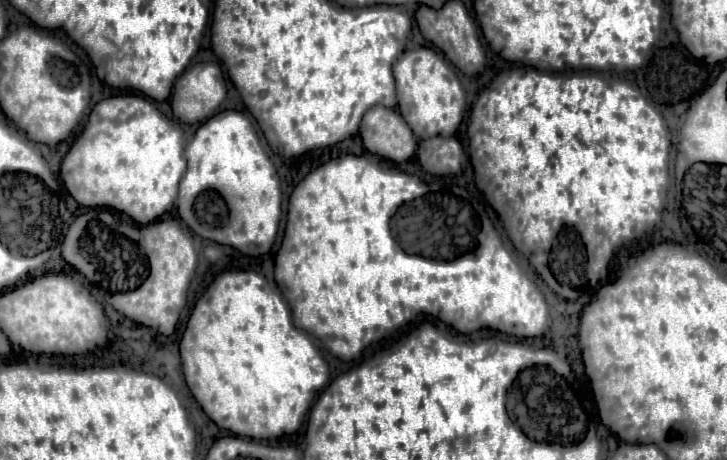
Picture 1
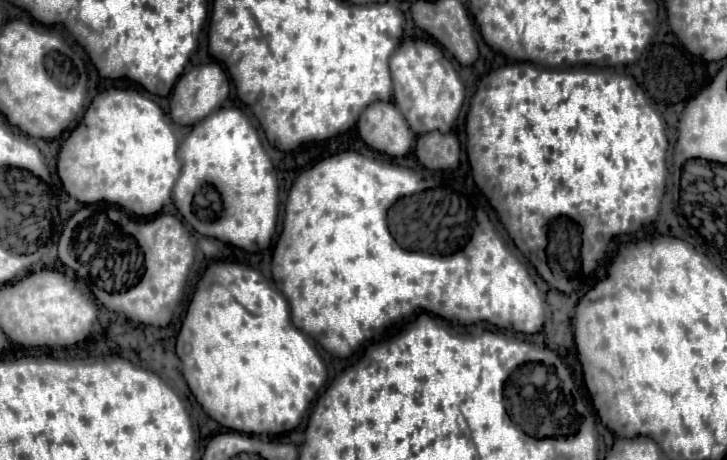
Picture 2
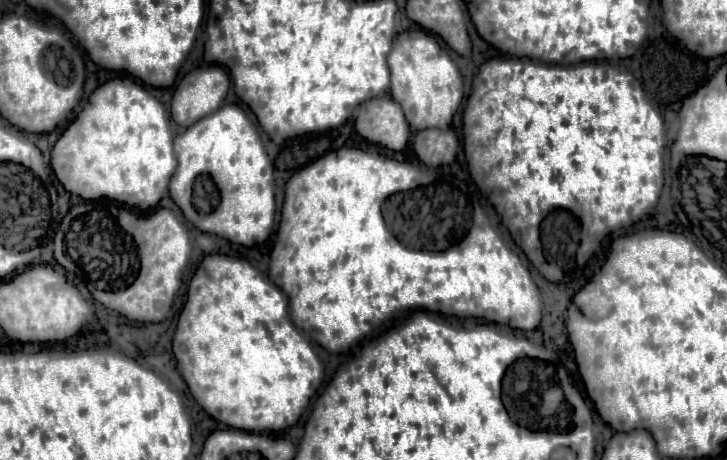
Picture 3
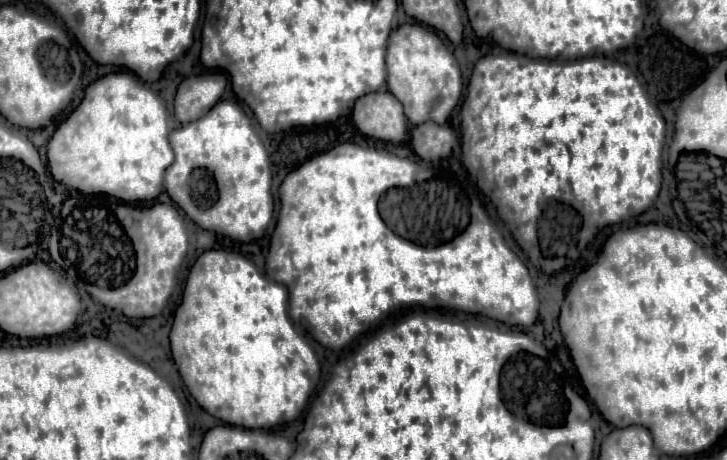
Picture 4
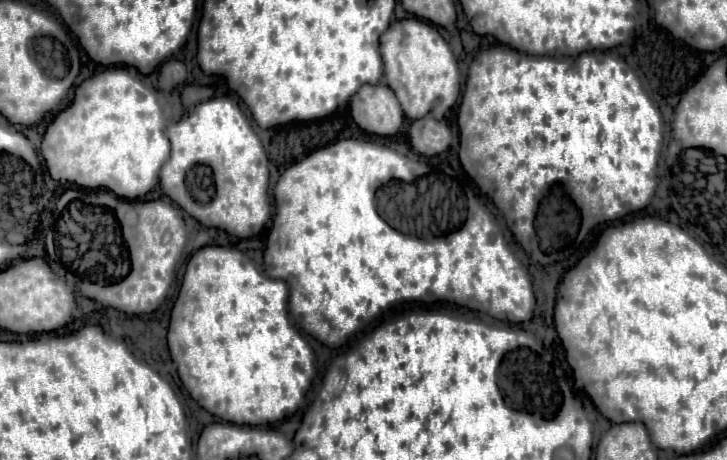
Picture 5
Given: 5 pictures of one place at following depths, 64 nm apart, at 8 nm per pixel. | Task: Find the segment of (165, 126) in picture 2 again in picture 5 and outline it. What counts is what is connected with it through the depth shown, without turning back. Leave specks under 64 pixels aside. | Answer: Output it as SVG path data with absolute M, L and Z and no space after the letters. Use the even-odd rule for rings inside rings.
M110 68L86 78L76 88L72 104L54 116L42 138L42 156L50 176L58 182L72 182L82 188L108 188L120 198L134 200L158 184L160 168L170 152L164 128L166 120L156 92L126 68Z

